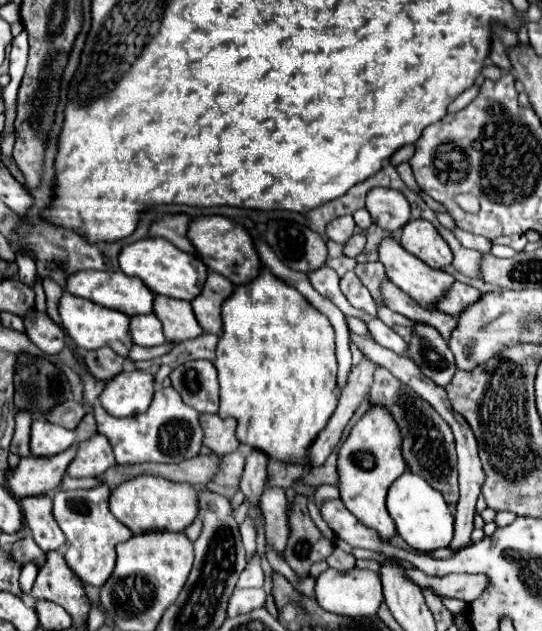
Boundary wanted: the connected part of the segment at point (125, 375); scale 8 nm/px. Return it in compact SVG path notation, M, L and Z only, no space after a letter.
M122 371L112 377L100 393L100 405L114 417L144 413L154 393L154 377L144 371Z

